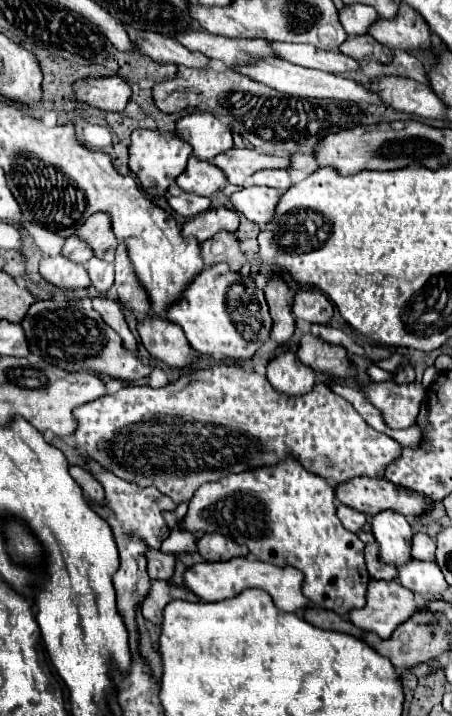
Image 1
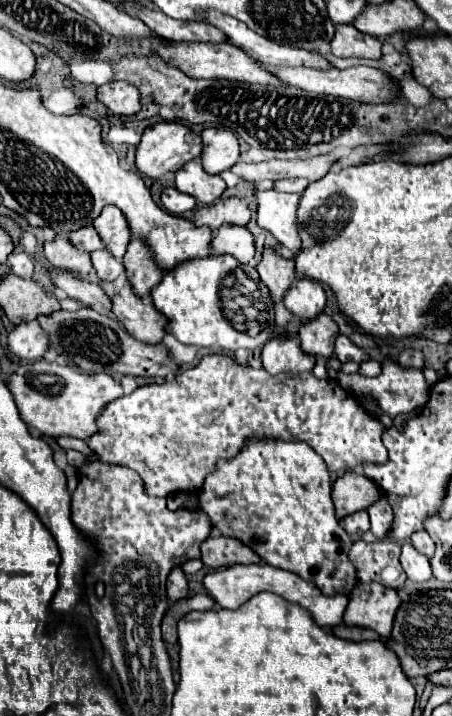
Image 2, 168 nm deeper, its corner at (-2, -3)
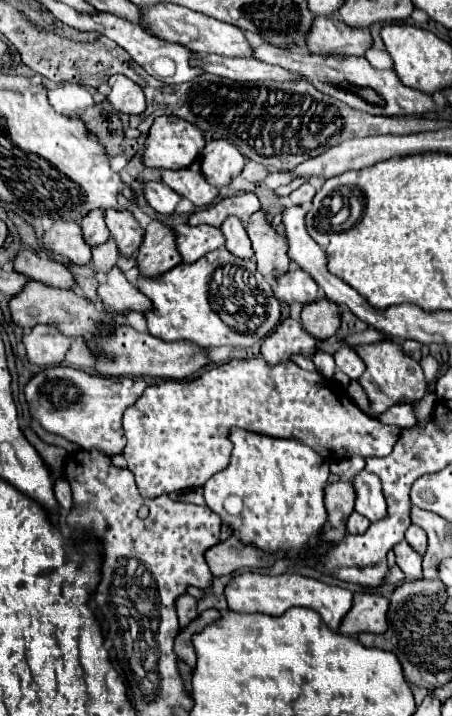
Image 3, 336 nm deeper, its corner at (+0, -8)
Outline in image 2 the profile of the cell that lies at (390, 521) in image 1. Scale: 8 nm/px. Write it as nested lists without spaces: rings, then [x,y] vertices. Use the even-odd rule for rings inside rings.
[[[387,500],[375,502],[371,508],[367,508],[369,518],[371,518],[371,532],[375,538],[389,538],[395,514],[393,508],[389,506]]]

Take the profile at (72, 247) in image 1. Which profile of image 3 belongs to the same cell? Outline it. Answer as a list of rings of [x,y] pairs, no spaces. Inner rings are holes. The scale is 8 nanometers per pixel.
[[[93,209],[81,219],[81,227],[85,233],[85,241],[89,245],[101,245],[103,241],[109,239],[109,229],[105,225],[105,211],[103,209]]]

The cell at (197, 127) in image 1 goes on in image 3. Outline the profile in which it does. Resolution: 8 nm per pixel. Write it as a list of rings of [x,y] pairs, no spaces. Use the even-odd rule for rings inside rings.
[[[209,141],[201,157],[201,173],[213,187],[229,185],[243,171],[243,155],[227,141]]]

